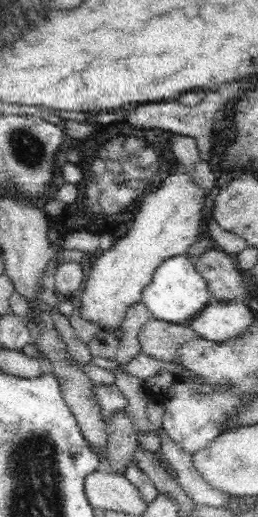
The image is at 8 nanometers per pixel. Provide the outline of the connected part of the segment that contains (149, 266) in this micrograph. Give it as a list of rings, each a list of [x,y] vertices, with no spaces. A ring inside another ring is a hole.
[[[177,163],[168,171],[166,179],[158,188],[145,194],[140,211],[132,219],[131,229],[124,234],[120,241],[116,241],[110,249],[104,250],[100,257],[96,257],[94,265],[86,281],[79,287],[80,291],[74,297],[73,305],[78,305],[77,309],[82,316],[83,321],[92,322],[95,326],[105,332],[111,333],[121,327],[122,319],[128,311],[131,304],[141,301],[142,290],[152,281],[154,271],[157,267],[169,257],[186,254],[188,248],[198,241],[200,225],[202,225],[201,209],[204,206],[204,194],[193,182],[193,177],[188,177],[183,171],[180,163]]]

